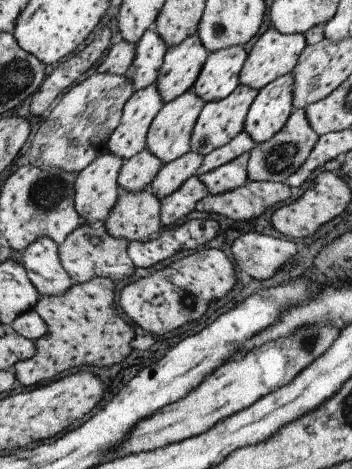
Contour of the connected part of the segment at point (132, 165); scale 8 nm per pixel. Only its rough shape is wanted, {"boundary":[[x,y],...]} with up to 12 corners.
{"boundary":[[148,149],[123,162],[121,191],[148,188],[163,162]]}

